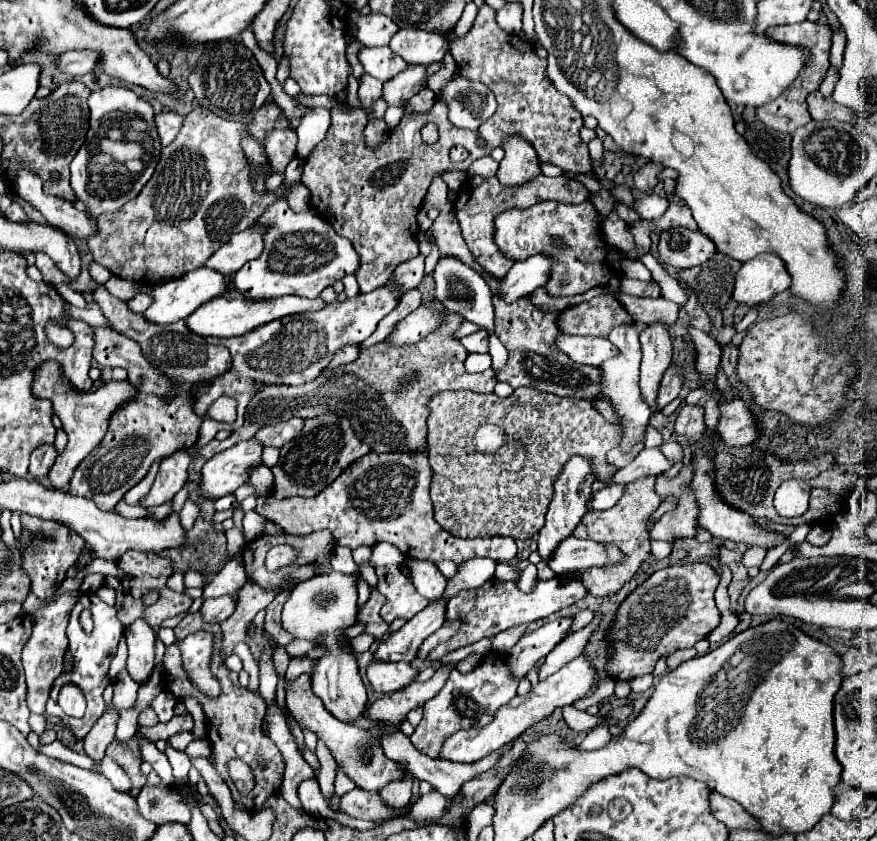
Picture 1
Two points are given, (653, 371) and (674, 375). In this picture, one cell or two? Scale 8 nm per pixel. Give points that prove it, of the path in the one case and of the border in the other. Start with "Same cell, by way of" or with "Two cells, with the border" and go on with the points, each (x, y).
Two cells, with the border (657, 411), (655, 403), (657, 391), (659, 390), (661, 379), (664, 377), (664, 372), (666, 372), (666, 370), (668, 370), (668, 368), (672, 364)

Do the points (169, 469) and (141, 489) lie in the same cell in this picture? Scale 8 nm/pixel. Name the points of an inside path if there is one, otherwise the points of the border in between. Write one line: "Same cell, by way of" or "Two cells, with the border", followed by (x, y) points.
Two cells, with the border (140, 504), (154, 485), (162, 459)

